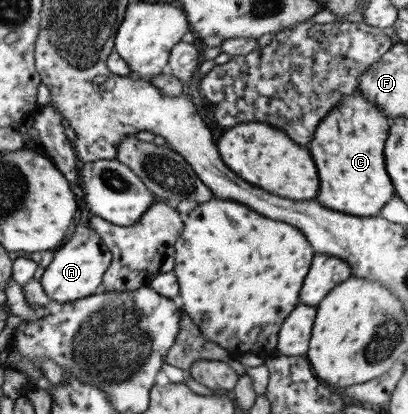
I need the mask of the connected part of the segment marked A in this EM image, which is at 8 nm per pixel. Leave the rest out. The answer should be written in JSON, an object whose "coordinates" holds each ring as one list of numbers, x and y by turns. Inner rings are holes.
{"coordinates":[[83,203,79,209,85,215,75,224,71,237,65,239,55,249,52,260,44,268,38,281,41,284,43,293,47,298,51,299,53,306,60,306,98,293,101,289,101,277,112,258,110,251,103,245,100,237,87,225,87,213,84,207]]}

